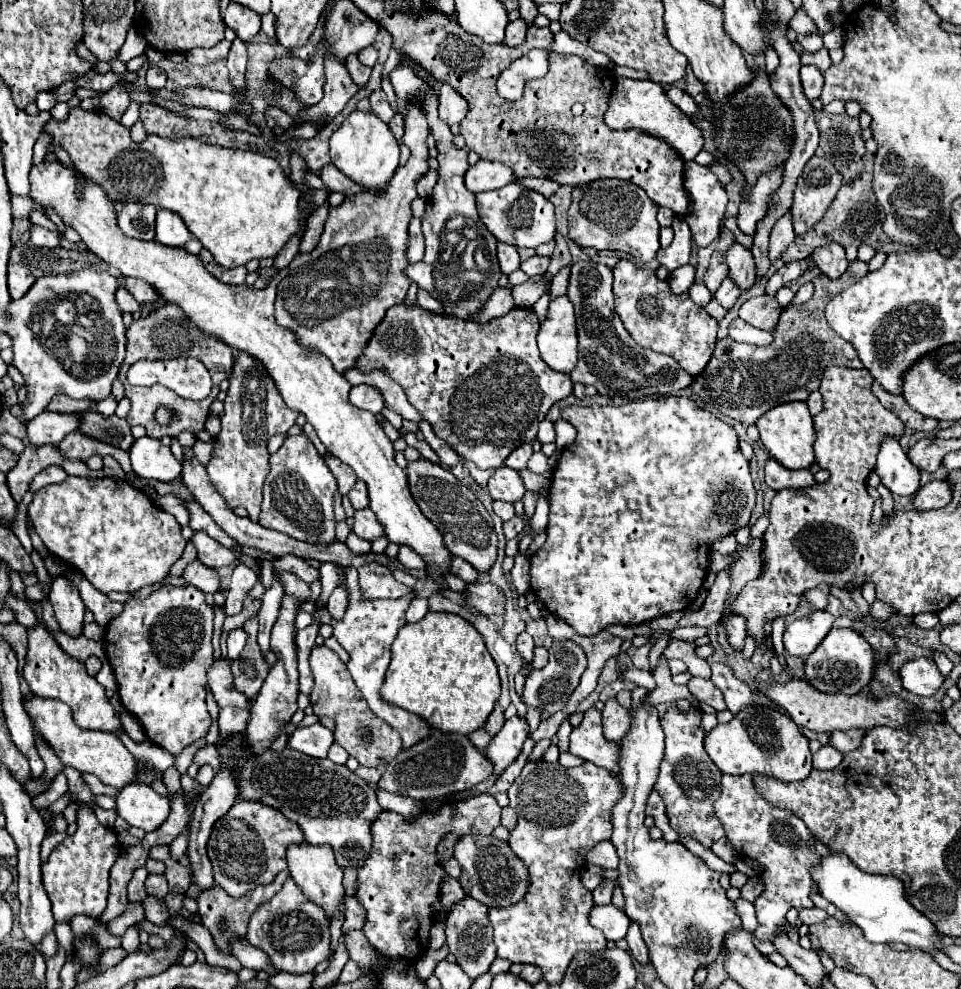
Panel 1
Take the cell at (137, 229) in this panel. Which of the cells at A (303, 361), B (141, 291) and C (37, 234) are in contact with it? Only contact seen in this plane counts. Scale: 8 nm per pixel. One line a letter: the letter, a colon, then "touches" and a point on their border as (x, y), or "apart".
A: touches (126, 234)
B: apart
C: apart

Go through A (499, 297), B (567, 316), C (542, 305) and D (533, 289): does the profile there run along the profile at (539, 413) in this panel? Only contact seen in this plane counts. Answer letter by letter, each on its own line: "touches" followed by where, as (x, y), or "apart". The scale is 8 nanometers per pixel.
A: touches (493, 318)
B: touches (542, 358)
C: touches (535, 315)
D: touches (523, 307)

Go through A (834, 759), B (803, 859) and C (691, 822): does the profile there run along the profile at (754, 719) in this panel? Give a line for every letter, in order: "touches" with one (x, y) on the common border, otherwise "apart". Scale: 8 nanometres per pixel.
A: touches (811, 761)
B: touches (737, 774)
C: touches (710, 757)

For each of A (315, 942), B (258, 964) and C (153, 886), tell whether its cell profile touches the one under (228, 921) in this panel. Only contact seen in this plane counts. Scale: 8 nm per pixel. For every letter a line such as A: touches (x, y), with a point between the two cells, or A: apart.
A: touches (263, 904)
B: touches (232, 942)
C: apart

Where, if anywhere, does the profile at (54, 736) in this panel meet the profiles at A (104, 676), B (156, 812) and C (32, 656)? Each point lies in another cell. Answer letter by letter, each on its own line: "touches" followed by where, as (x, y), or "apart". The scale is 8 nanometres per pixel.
A: apart
B: touches (128, 784)
C: touches (72, 715)

